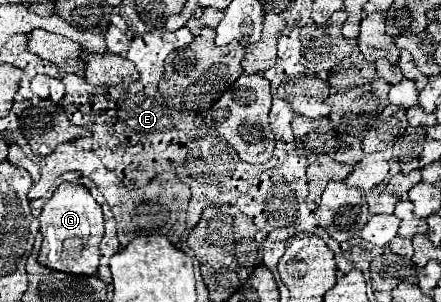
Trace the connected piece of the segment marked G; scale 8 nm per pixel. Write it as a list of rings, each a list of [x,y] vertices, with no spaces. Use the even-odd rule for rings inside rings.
[[[61,183],[53,197],[43,205],[41,223],[41,251],[37,261],[53,271],[71,275],[95,275],[99,267],[99,243],[103,239],[103,211],[91,193],[73,183]]]

